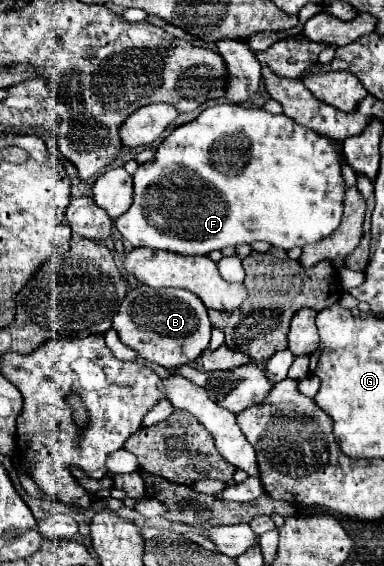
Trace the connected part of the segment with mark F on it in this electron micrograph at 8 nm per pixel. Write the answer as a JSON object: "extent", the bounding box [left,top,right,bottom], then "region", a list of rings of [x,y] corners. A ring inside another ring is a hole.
{"extent":[116,104,346,256],"region":[[[220,104],[220,106],[206,108],[196,120],[174,128],[170,136],[158,146],[154,160],[138,166],[138,170],[134,172],[134,202],[128,212],[118,216],[116,228],[122,234],[122,238],[128,240],[134,248],[138,246],[160,248],[160,250],[170,250],[170,252],[188,254],[188,256],[202,256],[202,254],[210,254],[212,250],[222,250],[226,246],[236,248],[238,244],[252,244],[252,242],[270,242],[272,246],[282,248],[282,250],[290,250],[294,246],[304,248],[306,244],[326,238],[330,232],[338,228],[340,218],[342,218],[344,188],[346,184],[340,176],[340,156],[330,138],[320,136],[312,132],[310,128],[296,124],[288,120],[286,116],[274,116],[266,110],[252,110],[252,108],[242,108],[236,104]]]}

